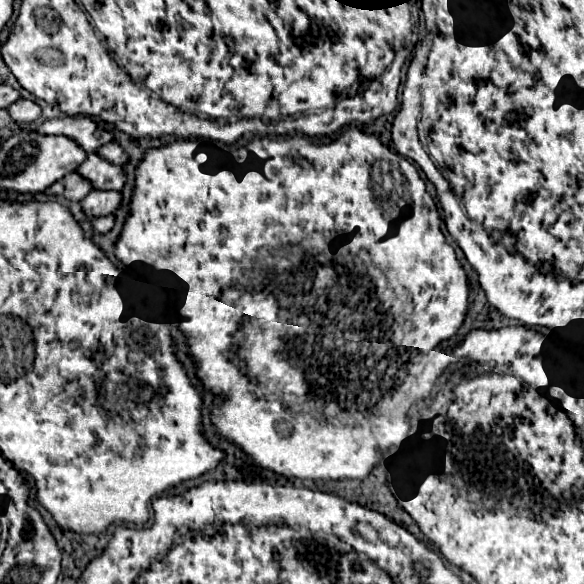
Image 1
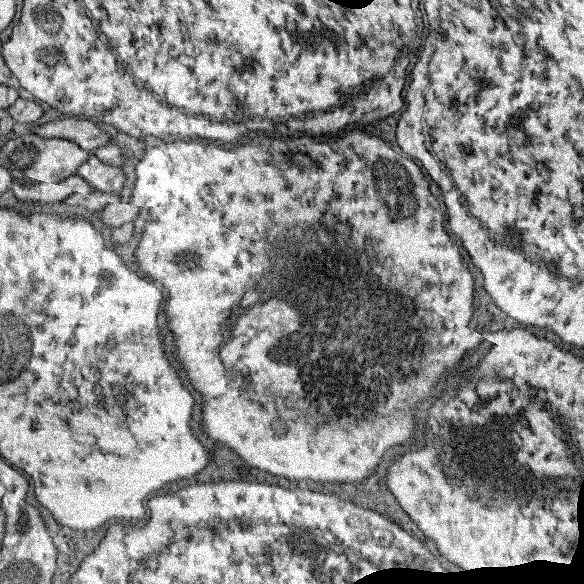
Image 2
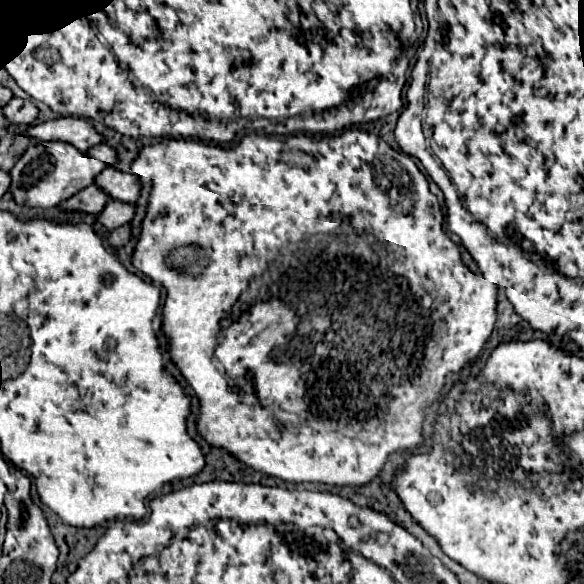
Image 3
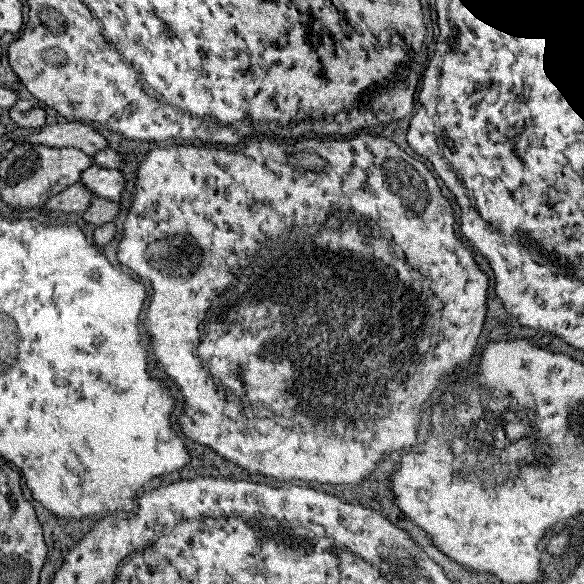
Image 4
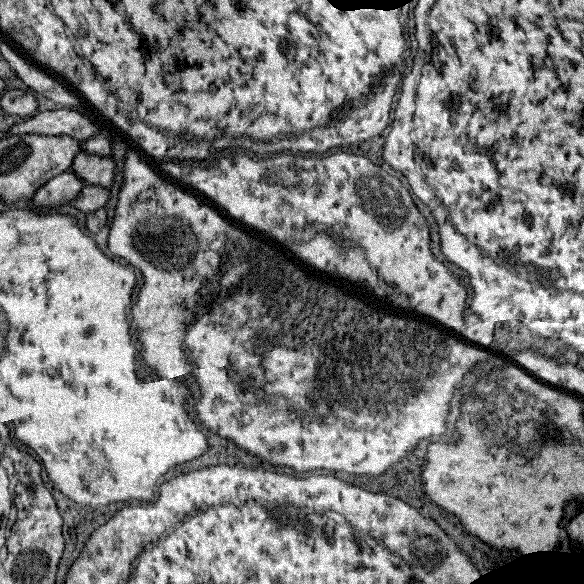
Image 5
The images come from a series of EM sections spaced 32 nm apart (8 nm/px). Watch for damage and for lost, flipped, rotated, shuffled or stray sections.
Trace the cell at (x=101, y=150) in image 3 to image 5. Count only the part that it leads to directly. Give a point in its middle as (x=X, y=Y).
(x=98, y=145)

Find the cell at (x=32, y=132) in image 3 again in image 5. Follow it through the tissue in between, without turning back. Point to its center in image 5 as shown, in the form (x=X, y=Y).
(x=51, y=123)

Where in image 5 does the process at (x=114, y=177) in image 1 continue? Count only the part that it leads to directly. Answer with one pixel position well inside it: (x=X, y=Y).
(x=96, y=170)

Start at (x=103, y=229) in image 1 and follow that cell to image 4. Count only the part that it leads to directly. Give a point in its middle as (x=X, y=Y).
(x=105, y=234)

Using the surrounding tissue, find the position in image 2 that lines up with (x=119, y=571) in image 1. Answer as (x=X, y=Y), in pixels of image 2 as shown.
(x=115, y=571)

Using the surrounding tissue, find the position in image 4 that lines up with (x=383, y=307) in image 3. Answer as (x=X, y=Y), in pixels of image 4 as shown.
(x=372, y=303)

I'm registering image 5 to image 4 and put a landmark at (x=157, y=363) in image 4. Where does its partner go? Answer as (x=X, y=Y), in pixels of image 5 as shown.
(x=148, y=355)

